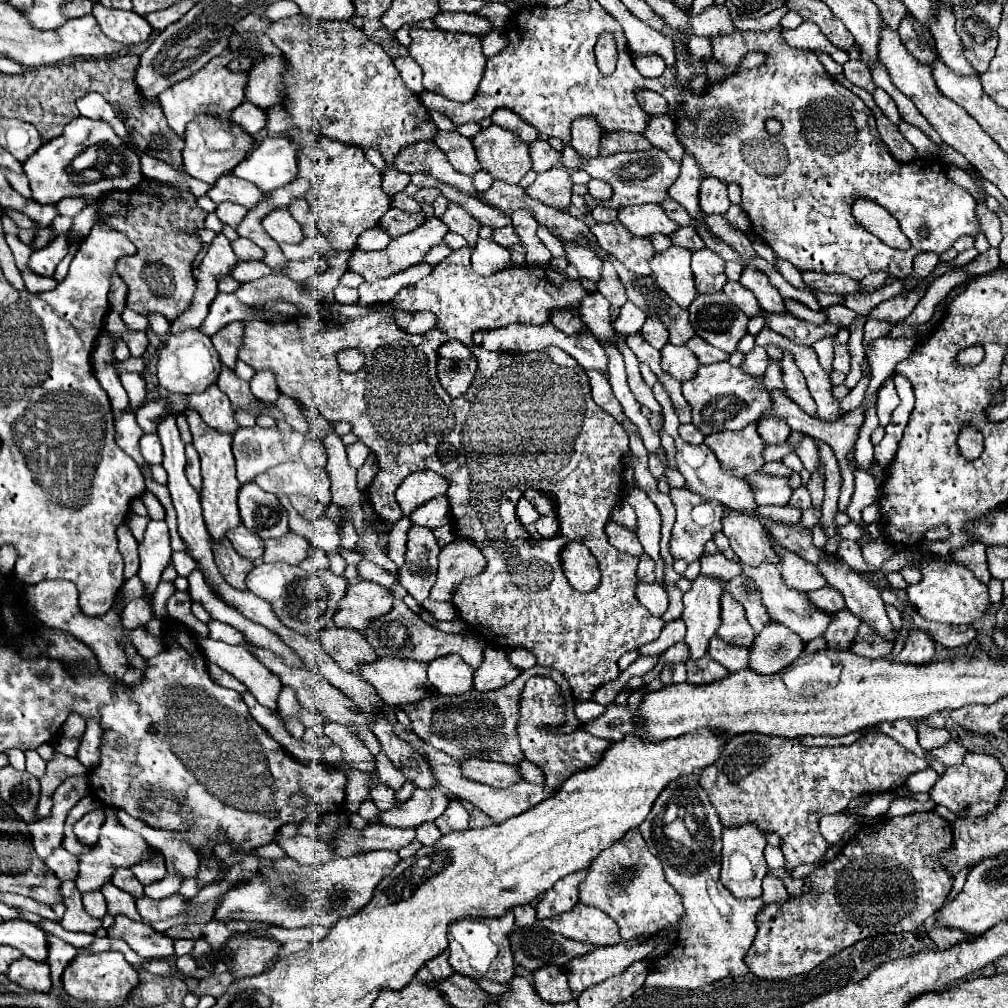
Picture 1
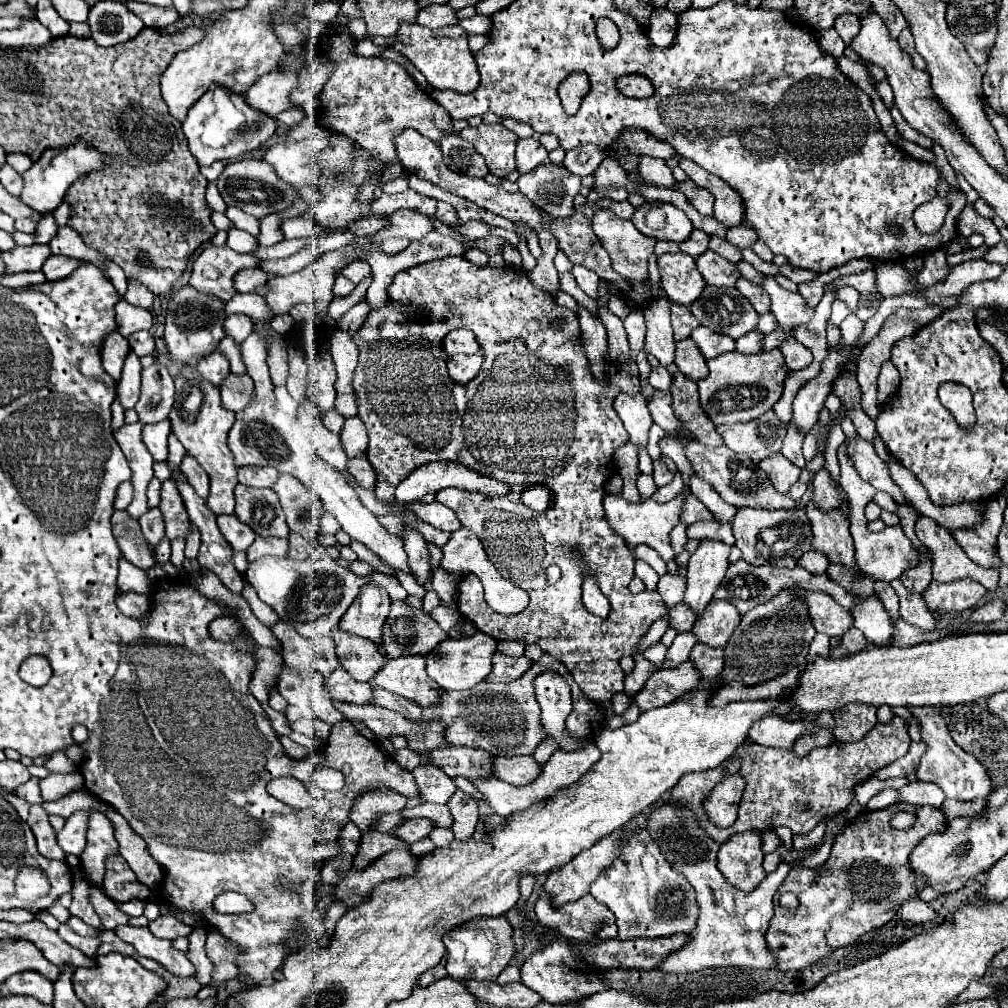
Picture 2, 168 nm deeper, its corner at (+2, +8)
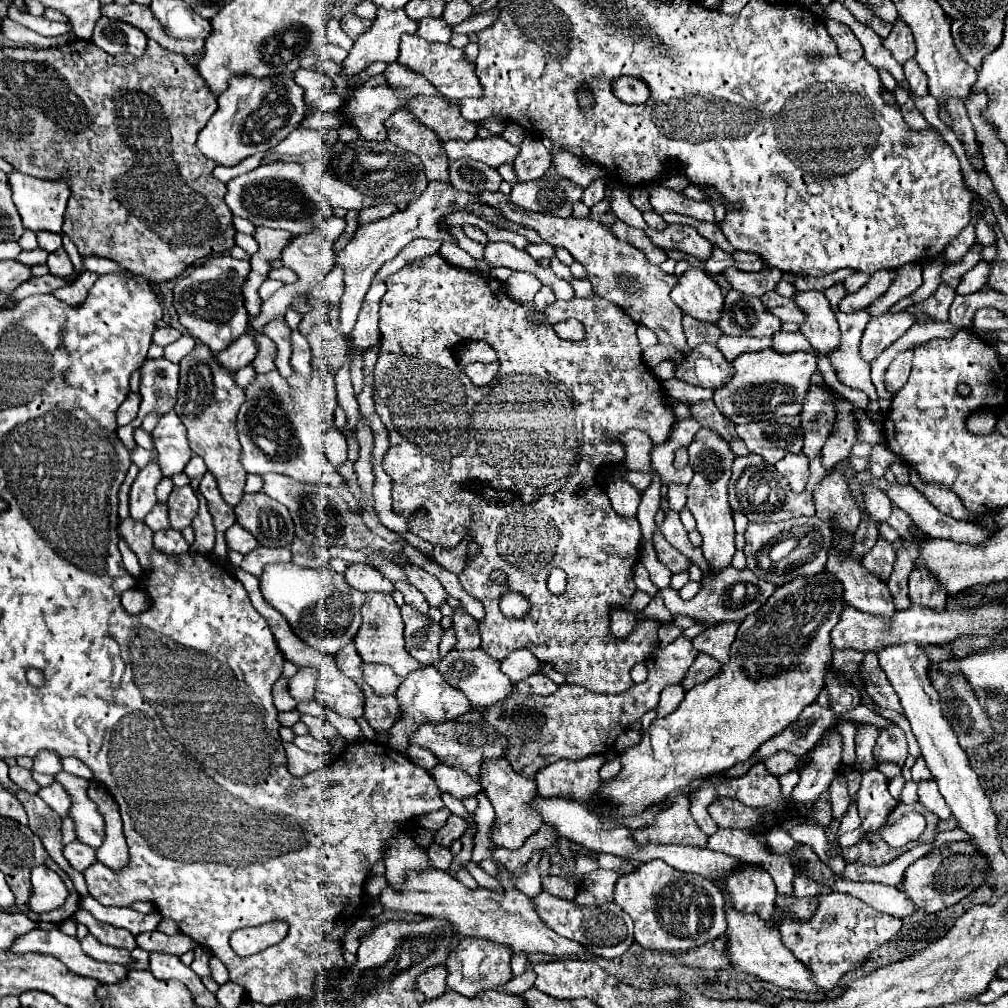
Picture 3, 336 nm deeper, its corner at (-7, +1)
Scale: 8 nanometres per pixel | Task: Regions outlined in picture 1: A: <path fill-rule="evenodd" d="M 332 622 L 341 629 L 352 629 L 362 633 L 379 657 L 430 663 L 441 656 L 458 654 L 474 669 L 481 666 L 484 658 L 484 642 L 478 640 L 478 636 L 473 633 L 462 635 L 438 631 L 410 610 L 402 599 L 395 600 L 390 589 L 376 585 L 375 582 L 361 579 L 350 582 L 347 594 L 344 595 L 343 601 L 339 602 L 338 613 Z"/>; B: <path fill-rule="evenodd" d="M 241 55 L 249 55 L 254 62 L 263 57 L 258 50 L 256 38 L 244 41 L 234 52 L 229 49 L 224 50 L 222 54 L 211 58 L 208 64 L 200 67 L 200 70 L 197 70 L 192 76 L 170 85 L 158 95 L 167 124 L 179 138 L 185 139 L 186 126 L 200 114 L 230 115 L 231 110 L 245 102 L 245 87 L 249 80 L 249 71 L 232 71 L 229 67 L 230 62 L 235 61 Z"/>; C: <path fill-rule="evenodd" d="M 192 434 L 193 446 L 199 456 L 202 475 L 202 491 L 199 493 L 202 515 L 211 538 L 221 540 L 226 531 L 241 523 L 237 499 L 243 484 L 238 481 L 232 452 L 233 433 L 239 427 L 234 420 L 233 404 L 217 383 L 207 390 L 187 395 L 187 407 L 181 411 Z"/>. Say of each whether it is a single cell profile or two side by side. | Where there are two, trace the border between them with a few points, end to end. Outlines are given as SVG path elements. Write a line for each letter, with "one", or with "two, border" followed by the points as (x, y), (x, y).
A: two, border (395, 600), (392, 603), (391, 610), (376, 618), (364, 630), (363, 634)
B: one
C: two, border (187, 407), (192, 407), (212, 428), (232, 433)

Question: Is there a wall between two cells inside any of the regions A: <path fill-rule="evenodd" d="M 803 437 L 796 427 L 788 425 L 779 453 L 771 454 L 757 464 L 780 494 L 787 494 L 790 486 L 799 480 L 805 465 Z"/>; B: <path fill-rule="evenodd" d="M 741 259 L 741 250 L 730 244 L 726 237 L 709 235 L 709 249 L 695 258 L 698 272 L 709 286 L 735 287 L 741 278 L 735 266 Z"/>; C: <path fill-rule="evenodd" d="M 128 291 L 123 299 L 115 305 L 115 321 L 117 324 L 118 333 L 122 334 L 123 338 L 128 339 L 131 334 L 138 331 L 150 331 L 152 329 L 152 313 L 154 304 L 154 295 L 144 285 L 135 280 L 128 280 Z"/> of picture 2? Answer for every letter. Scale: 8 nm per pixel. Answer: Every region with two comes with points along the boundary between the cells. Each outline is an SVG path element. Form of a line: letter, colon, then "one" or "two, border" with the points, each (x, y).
A: two, border (779, 453), (783, 454), (801, 469)
B: two, border (709, 249), (716, 251), (734, 263)
C: two, border (122, 299), (136, 305), (150, 311)

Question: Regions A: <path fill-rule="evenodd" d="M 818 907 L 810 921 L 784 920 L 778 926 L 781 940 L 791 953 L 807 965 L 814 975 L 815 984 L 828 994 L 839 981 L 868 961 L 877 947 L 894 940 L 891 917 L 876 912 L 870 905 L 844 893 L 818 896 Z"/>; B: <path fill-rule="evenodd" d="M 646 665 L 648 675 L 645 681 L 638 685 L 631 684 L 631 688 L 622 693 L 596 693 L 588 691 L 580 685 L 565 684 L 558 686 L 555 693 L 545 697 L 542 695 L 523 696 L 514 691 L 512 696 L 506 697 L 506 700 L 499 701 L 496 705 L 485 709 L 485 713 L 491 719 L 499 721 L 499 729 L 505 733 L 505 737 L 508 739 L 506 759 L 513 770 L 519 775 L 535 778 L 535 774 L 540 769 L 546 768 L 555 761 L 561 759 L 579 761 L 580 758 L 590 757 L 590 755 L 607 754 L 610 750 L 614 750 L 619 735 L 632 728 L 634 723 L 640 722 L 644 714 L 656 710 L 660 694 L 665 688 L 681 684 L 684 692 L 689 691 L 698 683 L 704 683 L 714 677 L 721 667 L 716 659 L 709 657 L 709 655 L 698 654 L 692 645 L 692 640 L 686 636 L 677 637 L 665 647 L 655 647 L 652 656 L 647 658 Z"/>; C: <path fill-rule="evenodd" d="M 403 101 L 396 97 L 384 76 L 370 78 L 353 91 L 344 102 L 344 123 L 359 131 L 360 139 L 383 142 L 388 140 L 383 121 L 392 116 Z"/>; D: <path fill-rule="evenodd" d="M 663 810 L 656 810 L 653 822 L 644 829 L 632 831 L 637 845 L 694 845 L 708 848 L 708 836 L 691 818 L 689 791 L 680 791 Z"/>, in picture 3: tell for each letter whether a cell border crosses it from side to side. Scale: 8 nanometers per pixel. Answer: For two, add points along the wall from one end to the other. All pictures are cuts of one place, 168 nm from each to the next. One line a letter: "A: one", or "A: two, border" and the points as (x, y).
A: one
B: two, border (697, 653), (679, 681), (680, 683)
C: one
D: one

